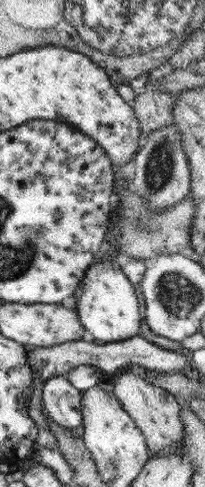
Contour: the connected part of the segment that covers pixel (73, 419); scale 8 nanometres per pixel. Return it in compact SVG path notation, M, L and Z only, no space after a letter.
M54 376L44 381L41 392L41 409L52 422L66 430L80 427L81 391L72 387L64 376Z

